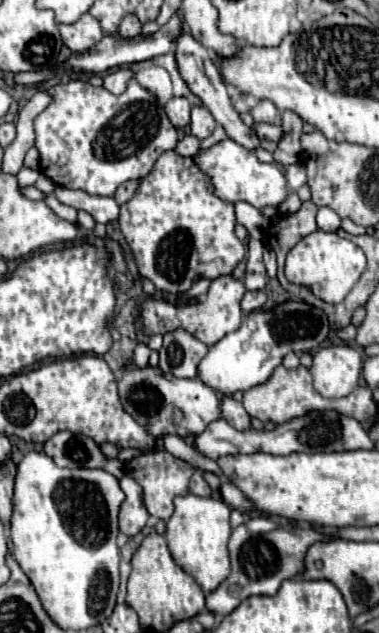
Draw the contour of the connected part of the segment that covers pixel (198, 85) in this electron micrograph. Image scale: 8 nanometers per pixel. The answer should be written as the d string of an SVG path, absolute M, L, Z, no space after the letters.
M182 29L182 33L176 37L176 65L178 65L178 73L180 77L186 81L186 85L190 87L190 91L200 97L200 101L210 109L210 113L214 115L214 119L226 129L228 137L234 139L236 143L240 143L244 149L248 151L256 151L260 147L260 139L252 133L252 129L248 125L242 123L238 111L232 107L230 103L230 97L228 97L228 91L226 91L226 83L222 81L222 75L220 75L220 69L218 69L218 61L214 57L214 51L208 49L208 47L202 47L202 43L198 43L190 31Z

